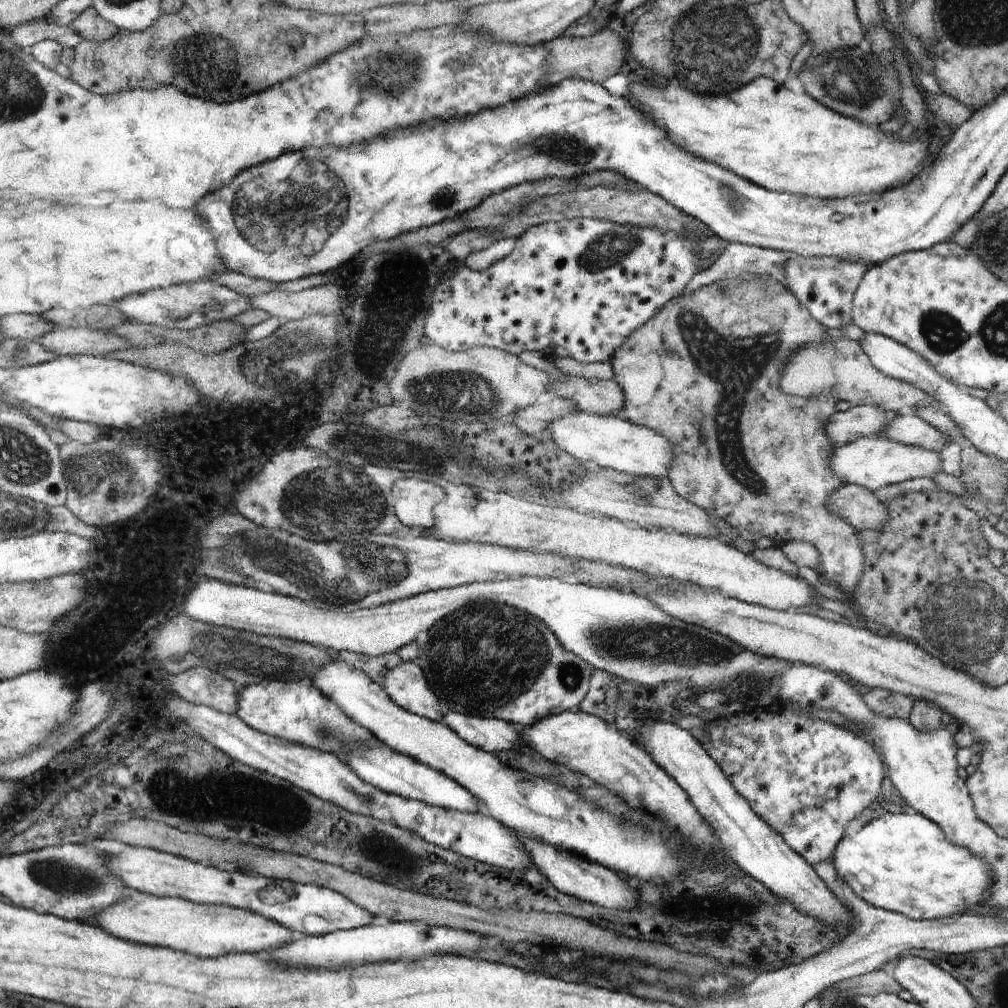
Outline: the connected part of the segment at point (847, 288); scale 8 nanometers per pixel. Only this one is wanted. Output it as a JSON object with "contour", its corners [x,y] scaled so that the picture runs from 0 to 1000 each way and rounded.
{"contour":[[[788,253],[781,258],[779,264],[779,273],[781,282],[778,283],[784,290],[791,294],[791,297],[802,307],[802,310],[815,323],[819,325],[827,325],[833,327],[835,323],[844,321],[845,299],[853,282],[854,276],[861,270],[865,261],[857,260],[853,257],[832,257],[829,255],[797,255],[796,253]]]}

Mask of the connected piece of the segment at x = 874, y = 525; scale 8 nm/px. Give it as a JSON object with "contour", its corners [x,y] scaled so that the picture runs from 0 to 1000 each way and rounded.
{"contour":[[[835,479],[821,494],[822,507],[835,513],[848,526],[871,526],[881,520],[882,506],[860,484]]]}

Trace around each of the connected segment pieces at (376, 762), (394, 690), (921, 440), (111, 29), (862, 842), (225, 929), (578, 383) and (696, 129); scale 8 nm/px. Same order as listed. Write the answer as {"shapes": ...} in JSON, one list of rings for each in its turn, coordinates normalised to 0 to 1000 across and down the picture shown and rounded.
{"shapes":[[[[341,740],[333,750],[339,757],[343,757],[361,776],[380,784],[381,786],[397,789],[404,793],[413,793],[432,801],[464,805],[477,805],[477,797],[453,775],[442,770],[441,767],[428,763],[417,755],[401,750],[383,740],[381,743],[347,743]]],[[[403,656],[383,668],[379,681],[400,703],[425,714],[438,716],[439,704],[437,704],[433,690],[427,687],[421,670],[418,661]]],[[[903,409],[888,411],[875,431],[896,441],[907,441],[930,449],[941,439],[940,432]]],[[[91,6],[83,12],[75,22],[71,22],[71,28],[77,30],[84,39],[95,42],[103,42],[114,38],[120,29],[103,19],[101,14]]],[[[905,805],[892,808],[882,806],[866,813],[845,829],[835,833],[825,855],[847,887],[861,897],[912,914],[942,910],[957,899],[972,897],[984,875],[984,865],[977,854],[966,850],[960,842],[944,837],[927,814]]],[[[135,884],[128,894],[105,902],[95,917],[115,929],[143,937],[171,939],[199,949],[217,949],[227,944],[256,945],[287,935],[294,928],[263,909],[224,898],[201,898],[181,890],[158,890]]],[[[566,374],[560,379],[560,387],[554,387],[559,394],[568,395],[574,407],[587,412],[611,414],[619,405],[620,393],[616,383],[609,377],[583,377]]],[[[756,76],[732,87],[728,95],[700,95],[677,87],[671,79],[659,85],[643,85],[633,81],[625,82],[625,95],[633,107],[641,107],[648,119],[669,135],[669,141],[681,151],[707,160],[709,164],[722,168],[756,187],[773,191],[798,192],[812,196],[837,196],[845,192],[861,192],[893,186],[895,179],[911,167],[921,153],[921,143],[915,139],[902,141],[887,139],[889,133],[879,133],[871,126],[855,123],[835,115],[834,112],[817,107],[810,99],[789,86],[772,84],[764,77]]]]}

